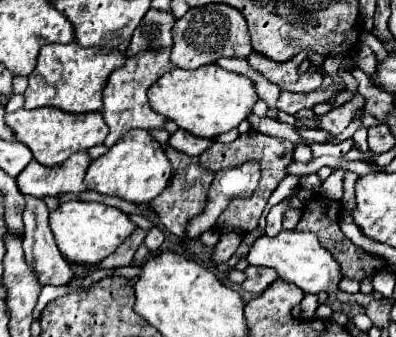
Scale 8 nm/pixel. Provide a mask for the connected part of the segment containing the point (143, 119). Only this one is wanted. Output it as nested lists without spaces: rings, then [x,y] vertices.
[[[156,49],[156,51],[144,51],[144,53],[138,53],[136,57],[126,57],[126,63],[112,71],[108,81],[106,81],[106,87],[102,91],[102,97],[104,97],[104,105],[100,109],[102,117],[106,119],[106,125],[110,127],[110,133],[104,141],[106,147],[112,147],[124,133],[128,133],[130,129],[162,129],[164,127],[164,117],[156,111],[152,111],[152,107],[148,105],[148,99],[146,99],[146,91],[148,87],[158,79],[162,77],[164,73],[172,71],[174,65],[170,63],[170,49]]]

